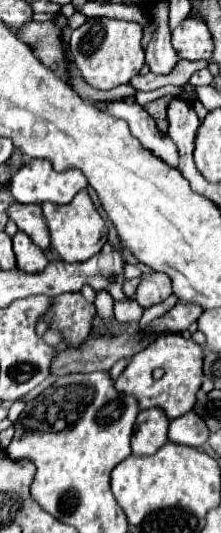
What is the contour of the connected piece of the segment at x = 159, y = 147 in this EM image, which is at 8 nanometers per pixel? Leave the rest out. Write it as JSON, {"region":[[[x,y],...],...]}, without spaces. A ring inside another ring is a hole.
{"region":[[[107,101],[103,105],[103,111],[117,117],[117,119],[125,119],[129,123],[129,129],[135,137],[139,137],[139,141],[143,143],[143,147],[147,147],[149,151],[153,151],[157,157],[161,157],[163,161],[167,161],[169,165],[177,165],[177,145],[173,145],[173,141],[157,129],[153,117],[141,107],[141,105],[129,105],[125,101]]]}

